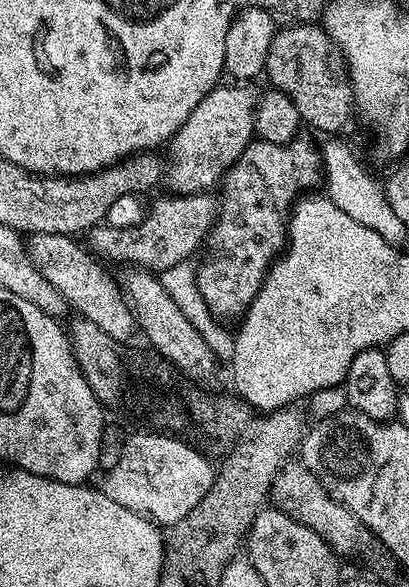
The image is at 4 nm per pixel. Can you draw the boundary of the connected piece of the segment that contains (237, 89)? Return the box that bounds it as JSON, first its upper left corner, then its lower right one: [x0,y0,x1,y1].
[164,82,256,196]

